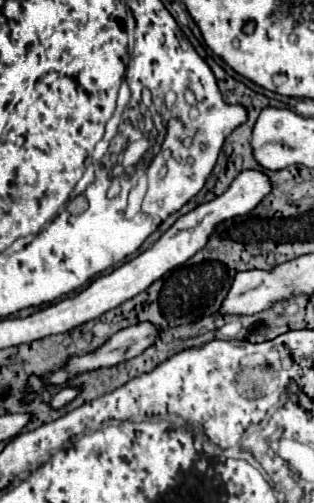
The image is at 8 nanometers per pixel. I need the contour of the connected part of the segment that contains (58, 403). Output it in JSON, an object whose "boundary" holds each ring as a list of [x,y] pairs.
{"boundary":[[[64,386],[58,394],[52,396],[52,408],[62,408],[62,406],[66,406],[70,400],[76,398],[78,392],[80,392],[78,388],[68,388],[68,386]]]}

